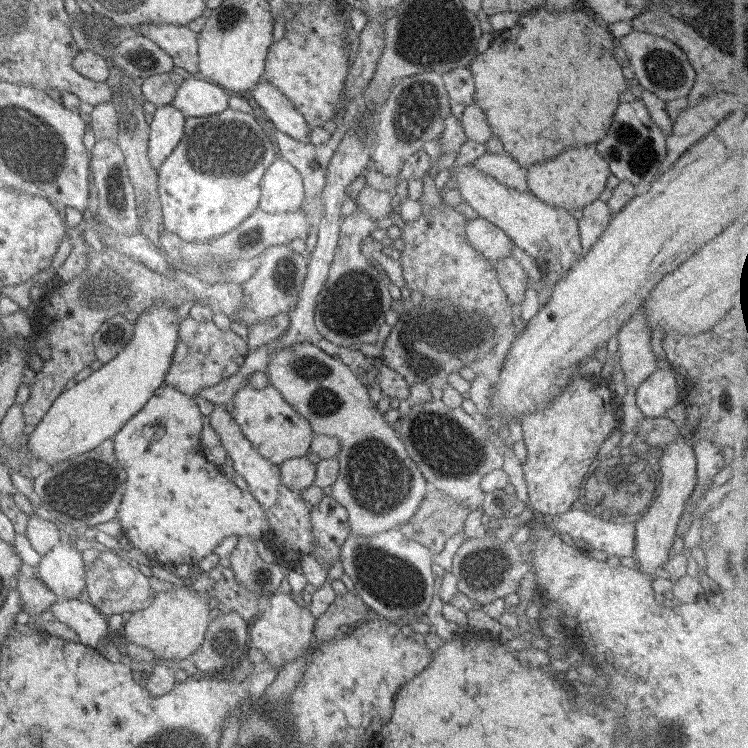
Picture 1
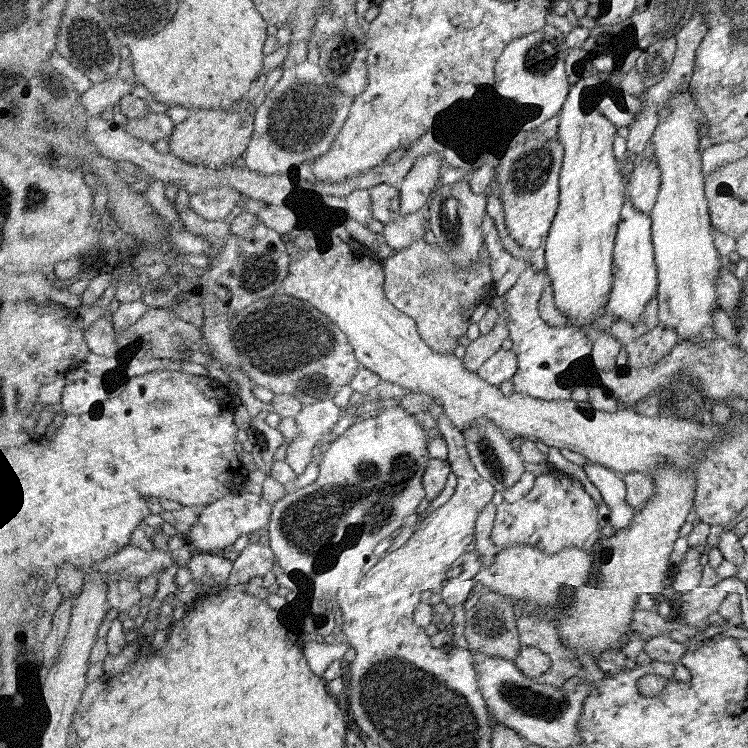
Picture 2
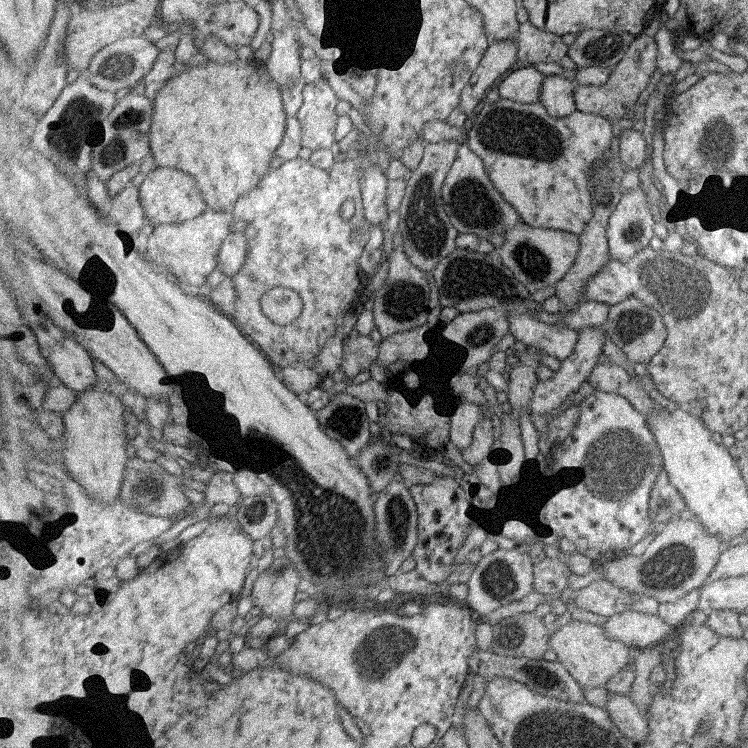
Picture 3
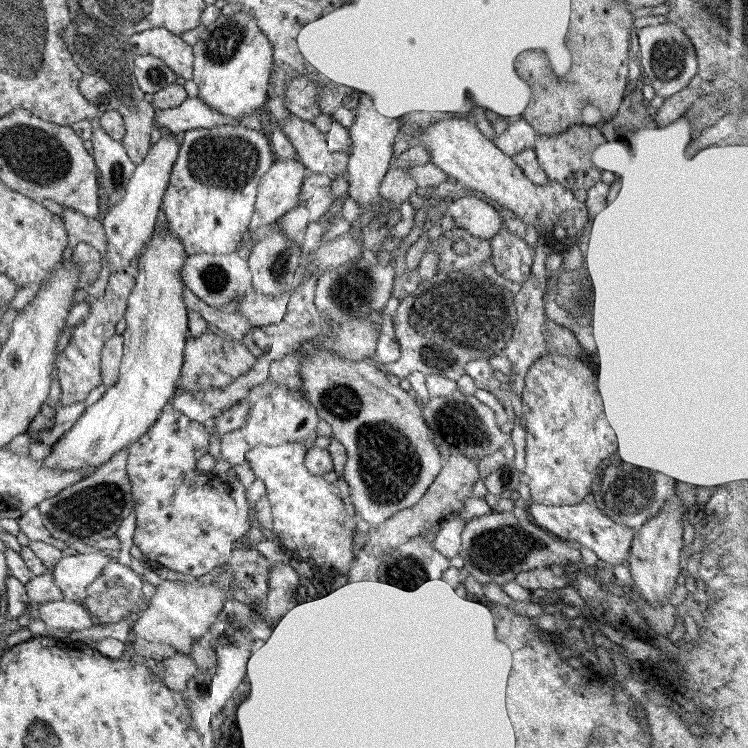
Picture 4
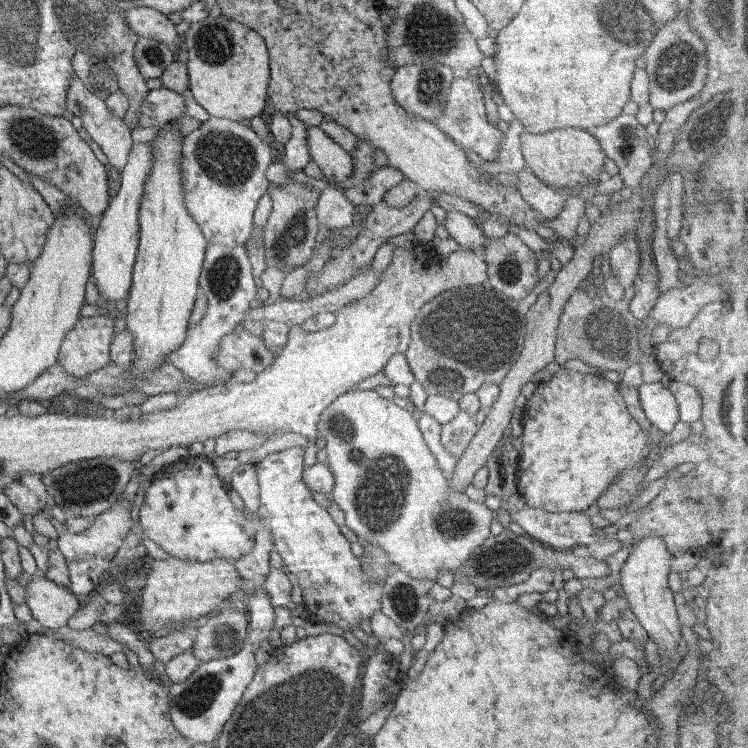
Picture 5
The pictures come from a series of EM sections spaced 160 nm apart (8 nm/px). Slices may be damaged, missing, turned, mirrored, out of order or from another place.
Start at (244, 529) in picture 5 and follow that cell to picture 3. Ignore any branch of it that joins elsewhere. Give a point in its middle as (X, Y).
(598, 485)

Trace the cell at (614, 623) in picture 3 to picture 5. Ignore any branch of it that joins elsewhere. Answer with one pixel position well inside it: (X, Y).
(52, 605)

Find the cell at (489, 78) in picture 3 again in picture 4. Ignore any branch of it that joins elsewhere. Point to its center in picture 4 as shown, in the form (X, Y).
(314, 150)

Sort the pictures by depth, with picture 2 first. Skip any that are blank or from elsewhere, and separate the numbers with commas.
2, 5, 4, 1, 3

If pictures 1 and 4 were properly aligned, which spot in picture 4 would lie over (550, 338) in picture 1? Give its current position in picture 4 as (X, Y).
(549, 323)

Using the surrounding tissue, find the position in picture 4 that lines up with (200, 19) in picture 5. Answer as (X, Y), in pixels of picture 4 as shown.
(203, 32)

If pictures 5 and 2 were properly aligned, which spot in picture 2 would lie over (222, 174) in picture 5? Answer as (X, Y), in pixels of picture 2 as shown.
(535, 179)

